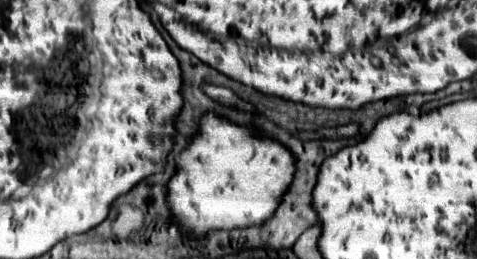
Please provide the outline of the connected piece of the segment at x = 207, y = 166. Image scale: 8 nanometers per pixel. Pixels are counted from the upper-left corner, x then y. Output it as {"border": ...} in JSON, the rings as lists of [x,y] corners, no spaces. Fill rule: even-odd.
{"border":[[[206,115],[200,135],[178,155],[178,173],[168,183],[168,203],[180,229],[190,229],[194,237],[212,229],[262,225],[274,215],[294,171],[294,157],[280,143],[256,137],[226,119]]]}

